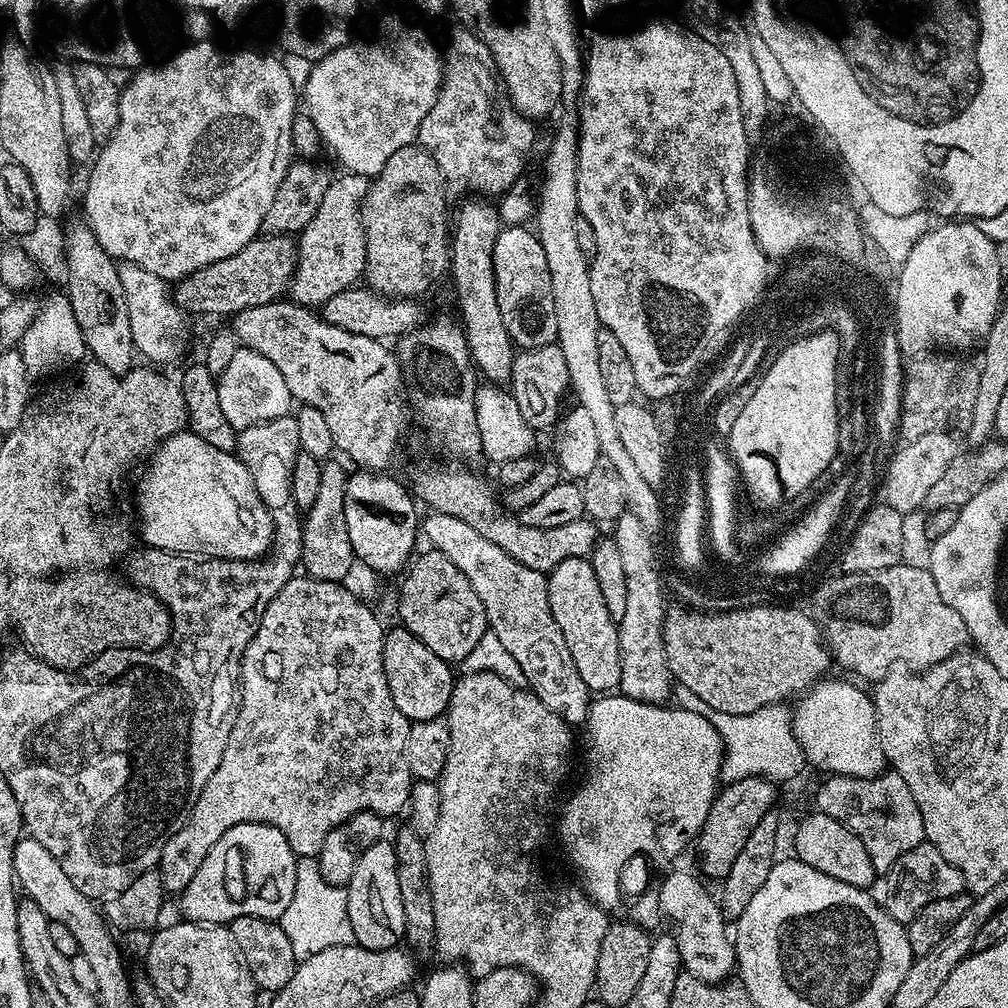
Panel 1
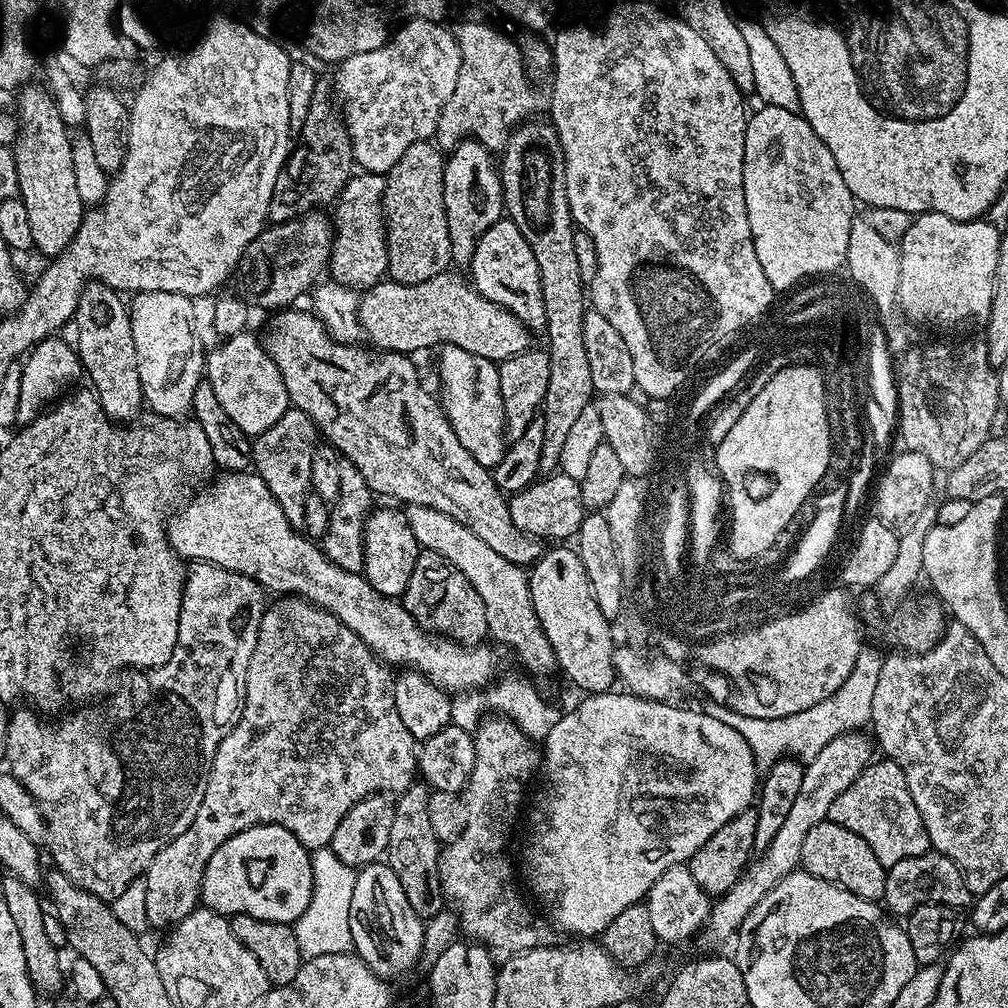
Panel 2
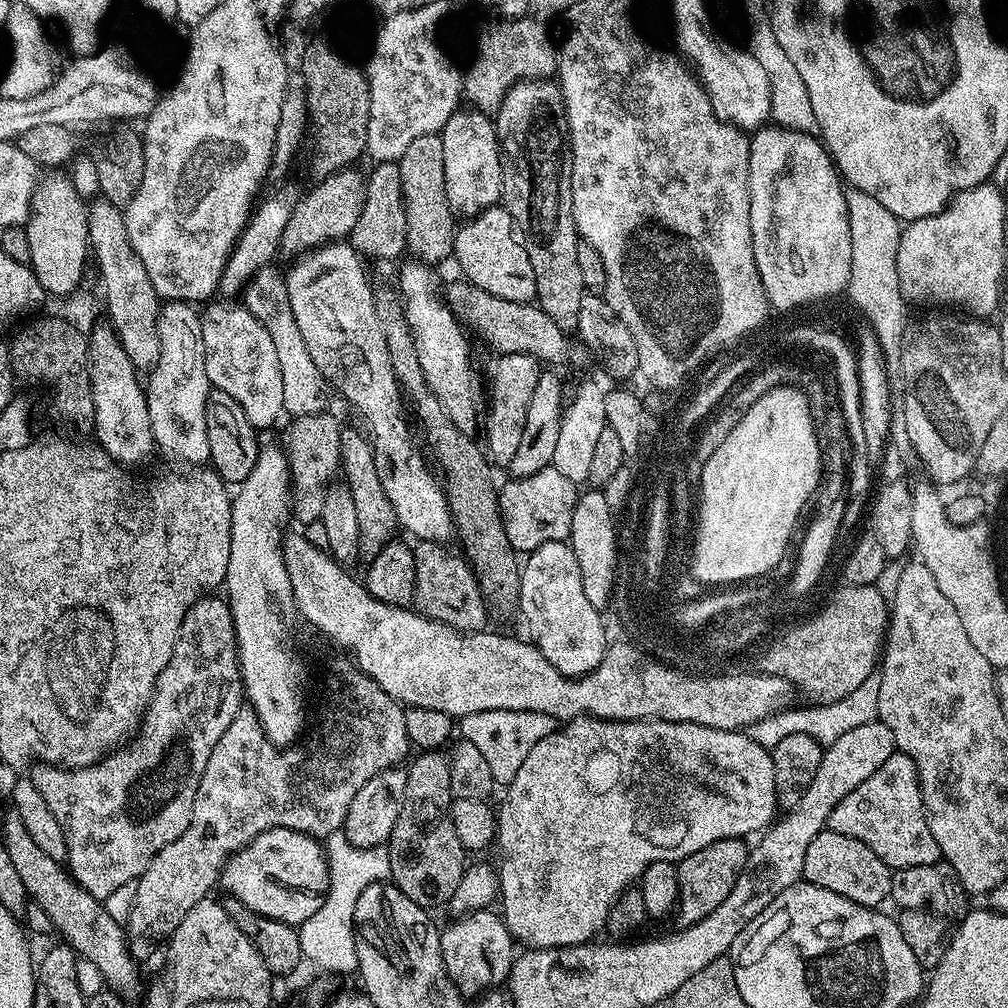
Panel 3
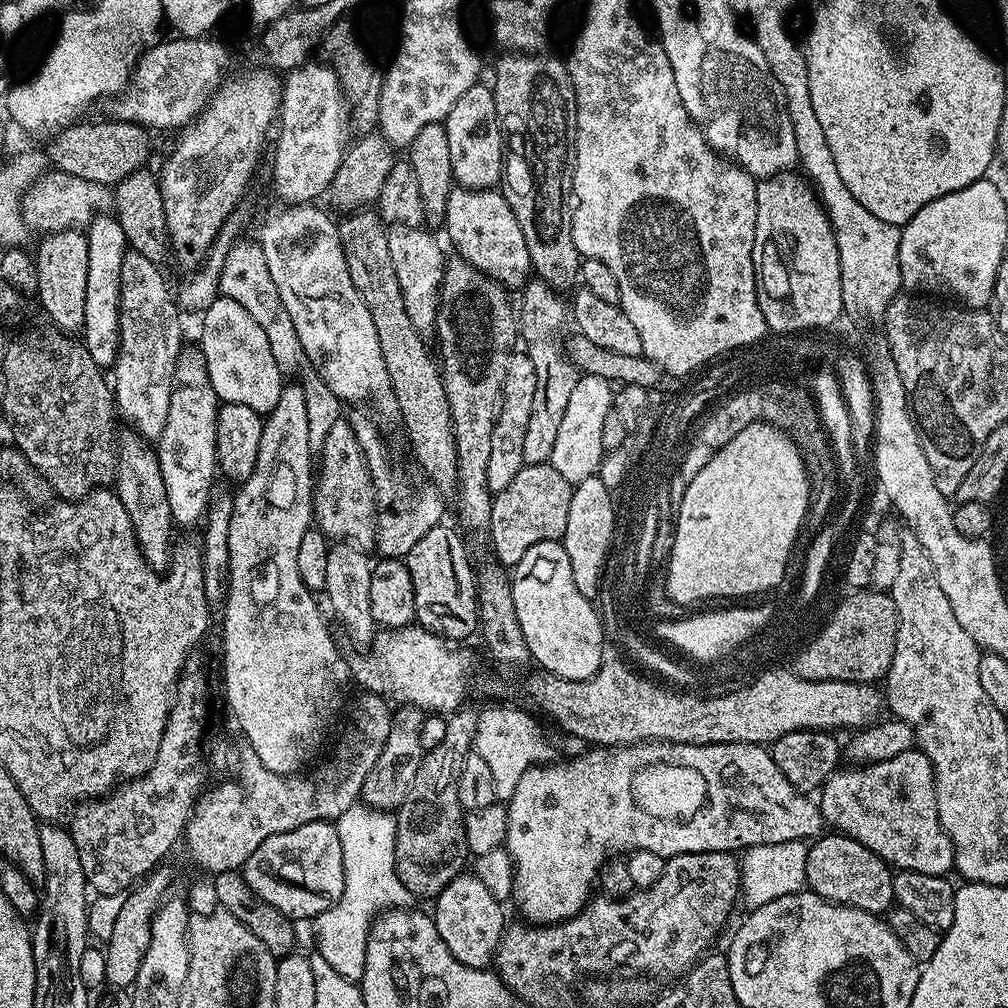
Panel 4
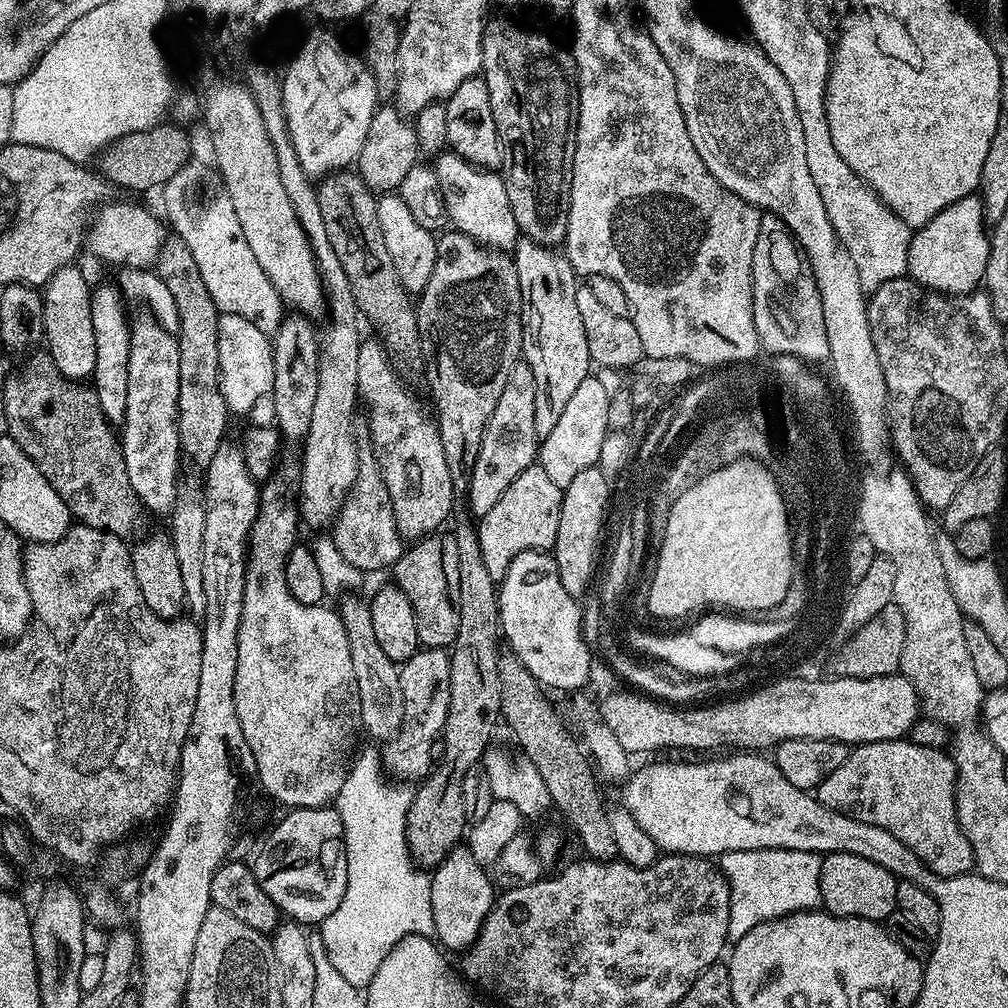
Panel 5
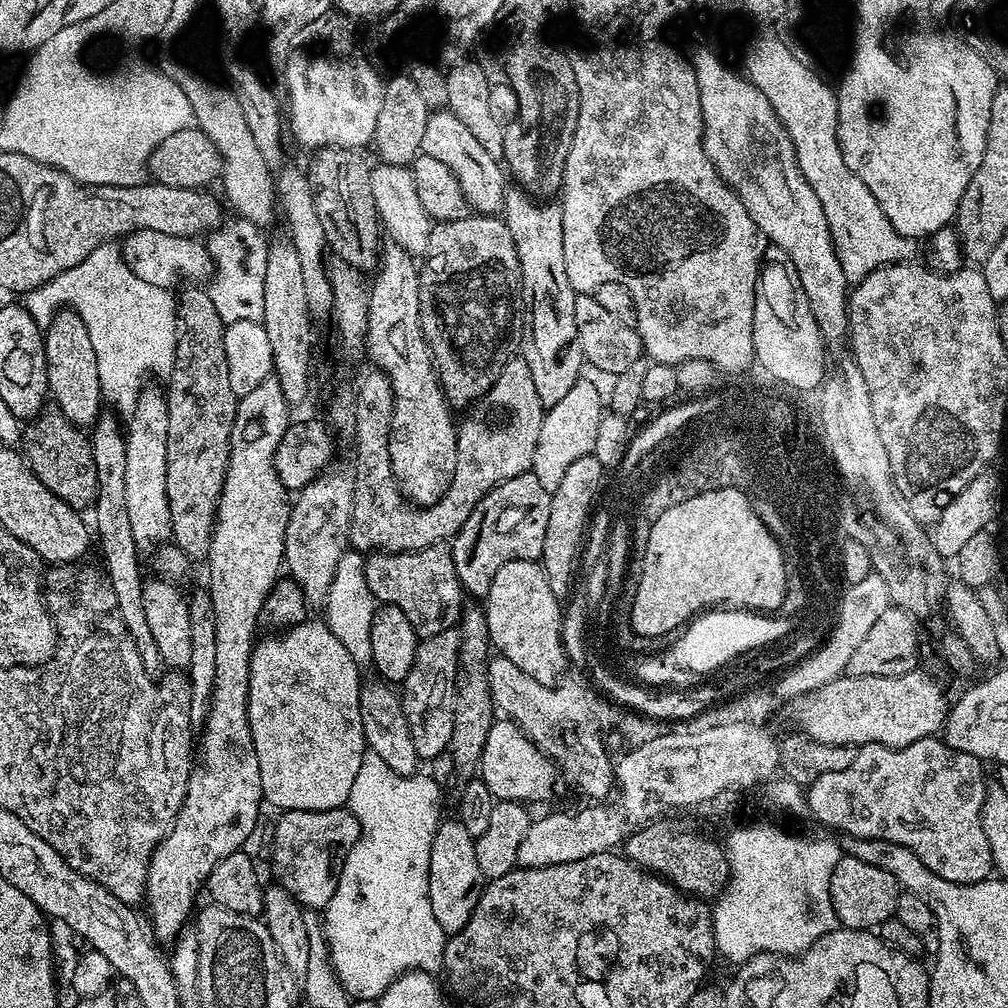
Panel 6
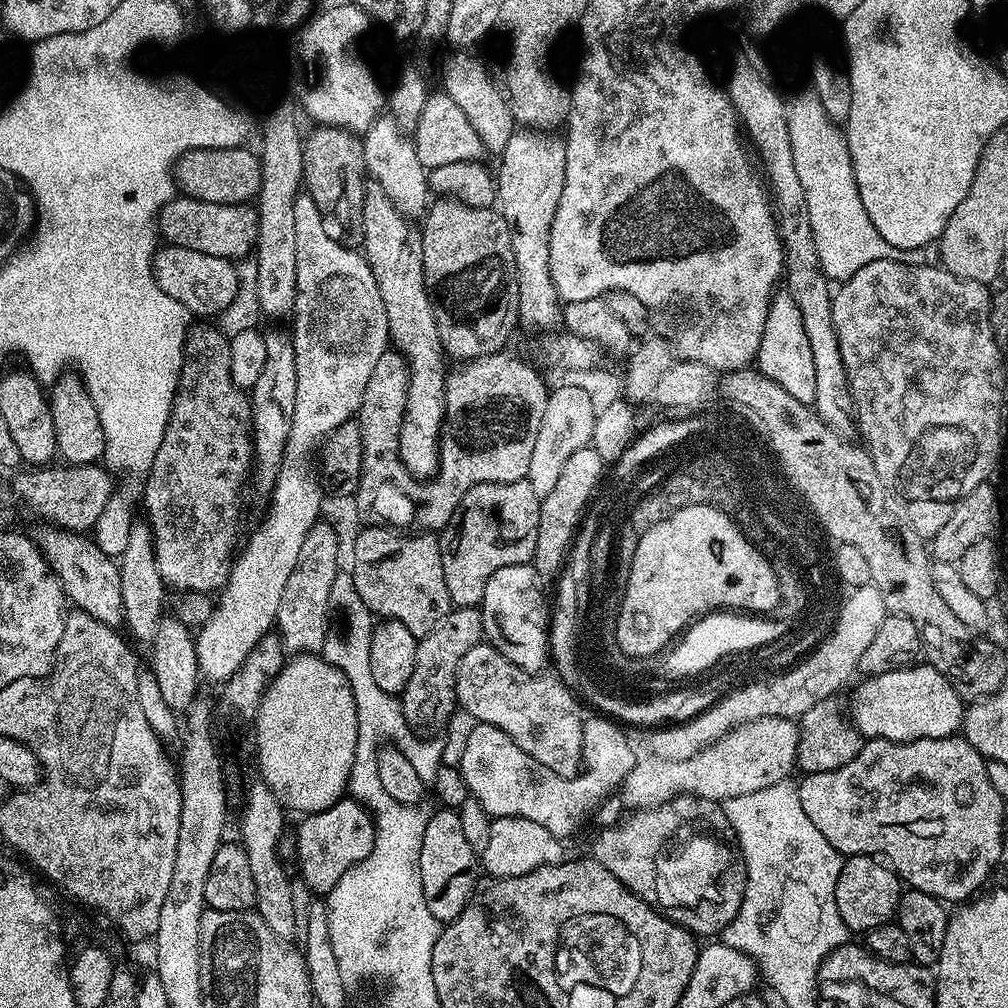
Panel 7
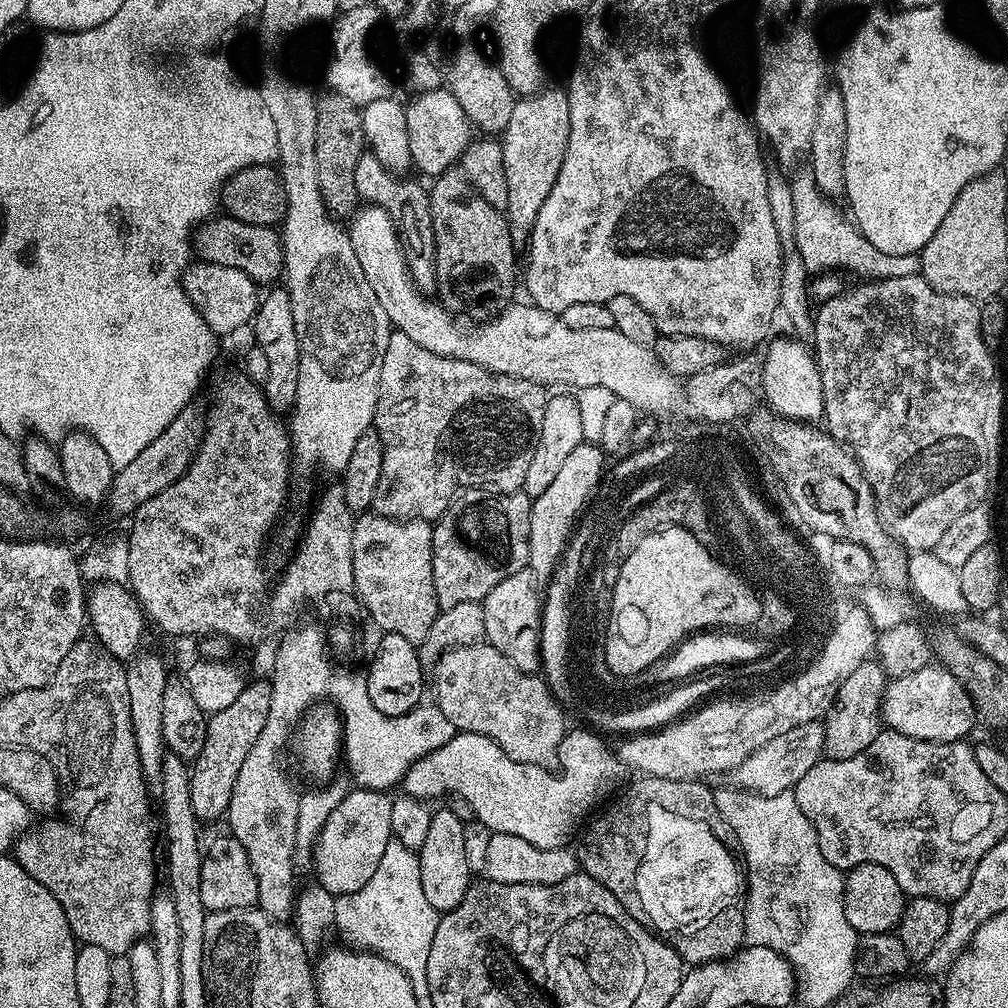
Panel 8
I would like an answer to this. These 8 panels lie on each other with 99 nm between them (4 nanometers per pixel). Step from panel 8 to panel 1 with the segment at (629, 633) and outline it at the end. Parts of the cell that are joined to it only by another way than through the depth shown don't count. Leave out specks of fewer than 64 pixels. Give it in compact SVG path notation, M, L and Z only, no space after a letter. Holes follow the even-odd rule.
M816 336L816 340L803 340L796 348L788 348L788 352L777 351L773 356L768 376L762 377L756 389L748 392L746 406L742 407L726 445L732 460L740 456L740 468L744 471L739 474L739 479L745 489L748 487L747 499L770 505L776 504L780 496L800 492L800 488L828 464L828 456L832 456L832 448L836 448L836 412L832 412L836 340L832 340L832 336Z

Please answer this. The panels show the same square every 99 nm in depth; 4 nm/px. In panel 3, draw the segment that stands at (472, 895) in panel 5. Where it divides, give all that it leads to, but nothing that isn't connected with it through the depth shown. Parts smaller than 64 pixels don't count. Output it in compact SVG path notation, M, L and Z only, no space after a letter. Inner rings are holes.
M496 910L457 915L456 921L440 933L444 971L465 994L483 994L503 985L512 969L512 962L518 955L510 930L504 924L503 915L499 911L492 911Z

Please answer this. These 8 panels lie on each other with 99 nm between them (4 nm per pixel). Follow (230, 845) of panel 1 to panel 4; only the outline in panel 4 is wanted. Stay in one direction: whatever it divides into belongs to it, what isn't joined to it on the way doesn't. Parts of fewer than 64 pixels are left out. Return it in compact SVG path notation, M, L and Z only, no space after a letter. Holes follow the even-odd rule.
M319 820L310 822L306 826L298 826L298 830L290 830L282 834L274 834L250 854L250 858L242 869L246 882L262 902L270 902L277 910L282 910L282 914L291 916L293 921L311 921L317 916L321 916L330 906L342 898L344 889L344 867L342 866L342 842L338 842L338 830L335 823Z

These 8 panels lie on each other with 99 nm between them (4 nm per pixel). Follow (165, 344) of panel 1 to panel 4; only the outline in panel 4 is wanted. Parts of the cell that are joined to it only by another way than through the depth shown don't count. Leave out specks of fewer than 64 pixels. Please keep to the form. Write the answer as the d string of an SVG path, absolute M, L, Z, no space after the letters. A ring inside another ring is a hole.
M181 347L176 363L176 387L172 389L170 398L170 414L166 414L166 426L155 451L160 460L162 482L166 482L166 502L170 502L170 514L177 525L199 525L208 511L208 499L214 487L212 479L218 476L217 411L218 401L214 386L210 386L206 358L200 353L199 347Z

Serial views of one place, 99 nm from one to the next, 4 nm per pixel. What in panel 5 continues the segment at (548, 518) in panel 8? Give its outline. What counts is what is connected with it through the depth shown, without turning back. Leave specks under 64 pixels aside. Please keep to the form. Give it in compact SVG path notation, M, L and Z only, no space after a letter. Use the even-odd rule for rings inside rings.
M599 466L582 470L582 474L577 474L574 482L570 482L564 487L562 498L562 512L558 514L558 538L554 555L558 566L558 578L562 580L562 587L566 594L577 598L583 597L589 589L592 576L595 574L596 551L602 545L597 537L597 529L600 527L600 508L604 507L605 488L601 480L602 470Z

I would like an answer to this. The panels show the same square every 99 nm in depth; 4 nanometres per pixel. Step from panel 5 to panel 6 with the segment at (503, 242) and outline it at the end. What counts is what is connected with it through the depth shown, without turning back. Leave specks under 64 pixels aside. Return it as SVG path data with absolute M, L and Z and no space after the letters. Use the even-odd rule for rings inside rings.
M447 110L433 111L426 122L426 131L422 133L420 151L423 155L438 158L438 162L450 166L454 178L458 178L462 186L464 196L468 199L469 209L473 213L496 214L503 209L506 191L505 169L501 161L489 154L479 144L478 138L474 138L474 134L470 134L470 130L463 125L462 118L458 118L453 112Z

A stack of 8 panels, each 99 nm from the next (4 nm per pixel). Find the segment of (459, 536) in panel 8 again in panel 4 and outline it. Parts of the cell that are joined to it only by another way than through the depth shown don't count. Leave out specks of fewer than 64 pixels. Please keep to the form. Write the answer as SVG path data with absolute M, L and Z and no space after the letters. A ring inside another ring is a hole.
M551 463L546 464L525 464L518 474L514 474L514 479L510 481L510 486L506 490L495 493L492 497L492 509L490 510L490 526L486 533L487 539L492 539L492 552L495 563L505 566L515 566L530 550L530 546L538 546L538 542L547 540L563 541L566 530L566 517L570 514L570 498L572 497L573 485L568 483L558 470L552 468Z

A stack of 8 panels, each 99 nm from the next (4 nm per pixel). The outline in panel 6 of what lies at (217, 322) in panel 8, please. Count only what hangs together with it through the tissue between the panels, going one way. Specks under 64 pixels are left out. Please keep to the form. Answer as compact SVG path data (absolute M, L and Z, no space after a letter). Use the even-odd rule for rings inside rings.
M140 228L123 237L122 255L130 270L134 270L142 282L150 282L150 286L172 290L185 282L200 286L213 277L212 256L208 252L207 243L200 238L162 234L162 230Z

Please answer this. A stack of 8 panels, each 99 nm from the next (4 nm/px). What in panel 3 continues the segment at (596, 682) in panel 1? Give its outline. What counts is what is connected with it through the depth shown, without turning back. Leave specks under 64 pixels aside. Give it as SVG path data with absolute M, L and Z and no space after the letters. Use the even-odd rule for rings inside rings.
M562 540L546 542L527 553L520 570L518 611L524 615L531 643L562 674L584 676L602 662L609 645L605 621L600 620L601 609L590 606L582 590L582 570L578 570L571 544Z

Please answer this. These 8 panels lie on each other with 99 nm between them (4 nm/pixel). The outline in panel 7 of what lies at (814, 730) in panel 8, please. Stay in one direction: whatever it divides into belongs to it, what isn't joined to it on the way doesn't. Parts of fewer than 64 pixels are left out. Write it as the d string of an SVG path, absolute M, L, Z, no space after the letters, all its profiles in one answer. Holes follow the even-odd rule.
M771 716L731 728L722 739L685 760L641 759L634 770L630 770L626 781L628 804L632 810L643 810L657 808L675 796L697 796L723 802L742 794L754 794L754 790L774 786L774 782L793 775L799 737L800 725L795 719Z

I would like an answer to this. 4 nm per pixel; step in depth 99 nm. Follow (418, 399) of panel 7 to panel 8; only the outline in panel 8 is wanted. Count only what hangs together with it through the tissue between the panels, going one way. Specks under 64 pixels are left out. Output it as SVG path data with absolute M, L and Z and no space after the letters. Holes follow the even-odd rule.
M365 154L358 158L358 167L354 172L354 186L358 186L361 201L386 210L386 214L390 214L392 225L400 234L409 274L416 287L422 293L428 294L436 287L436 246L434 222L431 220L431 198L429 189L425 185L420 185L416 180L404 179L408 178L390 171L374 155Z

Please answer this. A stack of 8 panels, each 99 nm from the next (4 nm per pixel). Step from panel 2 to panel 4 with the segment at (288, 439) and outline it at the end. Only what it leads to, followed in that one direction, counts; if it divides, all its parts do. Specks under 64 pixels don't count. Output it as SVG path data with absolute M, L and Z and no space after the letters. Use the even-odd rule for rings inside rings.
M341 418L334 422L318 454L312 514L315 527L329 541L354 542L354 547L360 552L368 554L373 551L376 543L376 491L364 461L362 446L358 446L358 438L354 438L354 430L350 430L347 419Z

